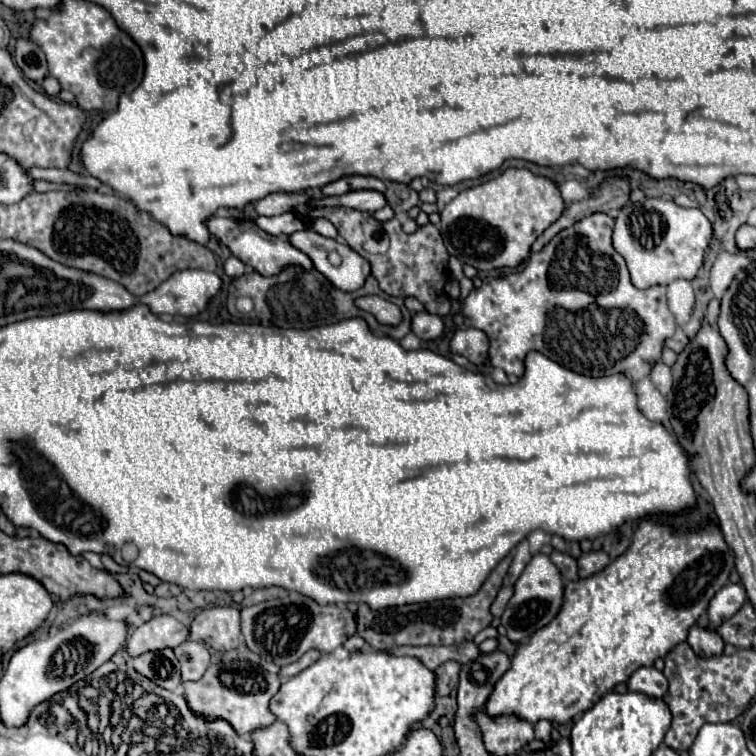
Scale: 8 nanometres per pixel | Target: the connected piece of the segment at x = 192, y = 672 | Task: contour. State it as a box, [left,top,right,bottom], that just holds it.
[173,639,209,681]

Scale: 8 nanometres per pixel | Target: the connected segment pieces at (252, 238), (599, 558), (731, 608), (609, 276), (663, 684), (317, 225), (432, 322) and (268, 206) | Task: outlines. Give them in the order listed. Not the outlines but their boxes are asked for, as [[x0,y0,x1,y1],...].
[[205,217,313,275],[577,551,609,579],[707,583,747,625],[461,213,675,383],[627,667,667,697],[311,217,337,239],[411,311,443,341],[255,193,309,217]]

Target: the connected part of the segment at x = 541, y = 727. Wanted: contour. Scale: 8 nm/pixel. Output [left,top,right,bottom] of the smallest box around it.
[535,721,551,743]

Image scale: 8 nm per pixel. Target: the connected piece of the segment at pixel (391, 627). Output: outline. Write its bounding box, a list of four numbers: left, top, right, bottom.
[357,555,511,651]

